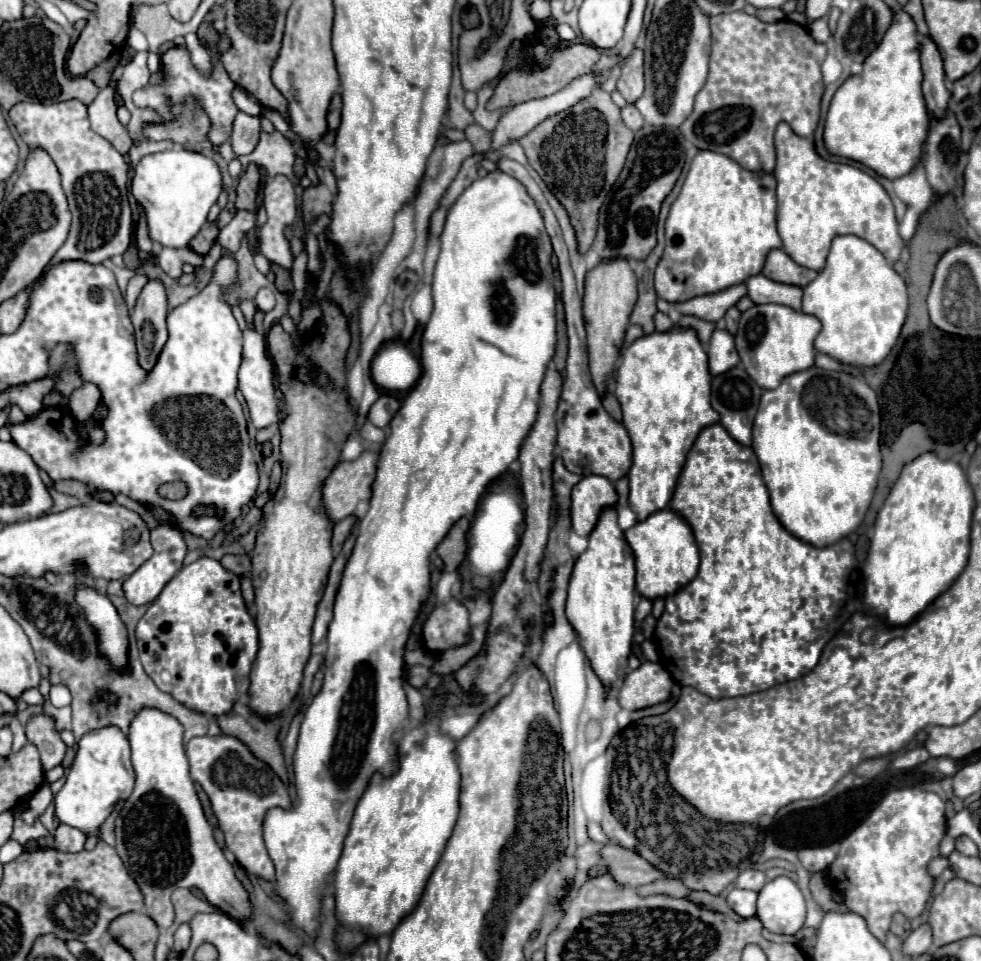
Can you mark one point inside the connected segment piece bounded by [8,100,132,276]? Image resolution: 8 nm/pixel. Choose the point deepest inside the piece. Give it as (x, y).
(94, 174)

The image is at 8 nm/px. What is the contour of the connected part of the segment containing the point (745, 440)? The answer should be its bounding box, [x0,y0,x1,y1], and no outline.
[712,364,762,446]

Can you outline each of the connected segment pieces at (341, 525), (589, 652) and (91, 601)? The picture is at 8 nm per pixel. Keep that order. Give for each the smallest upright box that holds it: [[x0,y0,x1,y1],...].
[[332,514,358,554],[566,508,634,686],[76,580,128,672]]

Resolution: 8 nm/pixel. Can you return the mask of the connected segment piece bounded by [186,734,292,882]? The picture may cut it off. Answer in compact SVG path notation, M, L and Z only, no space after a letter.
M218 734L218 736L200 736L200 738L192 738L186 744L186 756L190 760L190 774L194 778L194 782L198 782L204 792L210 798L212 804L212 812L218 818L218 824L226 836L226 846L228 850L236 856L238 864L246 868L248 874L254 874L258 878L264 878L268 882L274 882L274 864L268 856L268 850L264 846L262 840L262 822L264 816L270 808L278 806L278 808L292 808L292 800L288 794L288 788L282 784L282 780L272 772L272 768L264 762L260 762L244 742L240 742L234 736L226 736L226 734Z

